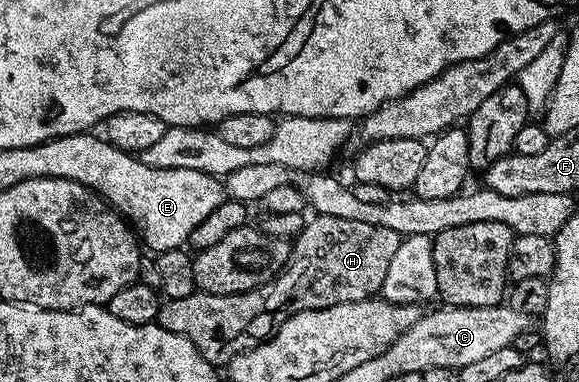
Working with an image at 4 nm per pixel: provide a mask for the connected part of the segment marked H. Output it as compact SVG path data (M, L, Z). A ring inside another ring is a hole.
M316 215L305 222L302 233L297 235L291 244L283 271L275 275L270 282L246 293L208 295L197 290L196 294L190 297L164 299L156 322L162 329L170 329L170 333L178 333L190 340L194 349L198 349L198 353L206 357L206 361L213 365L227 365L238 353L249 351L270 338L273 331L294 313L326 309L330 305L353 303L379 296L382 281L386 281L390 261L394 258L401 238L401 235L394 233L394 229L382 229L382 225L366 225L366 221L346 221L342 217Z

